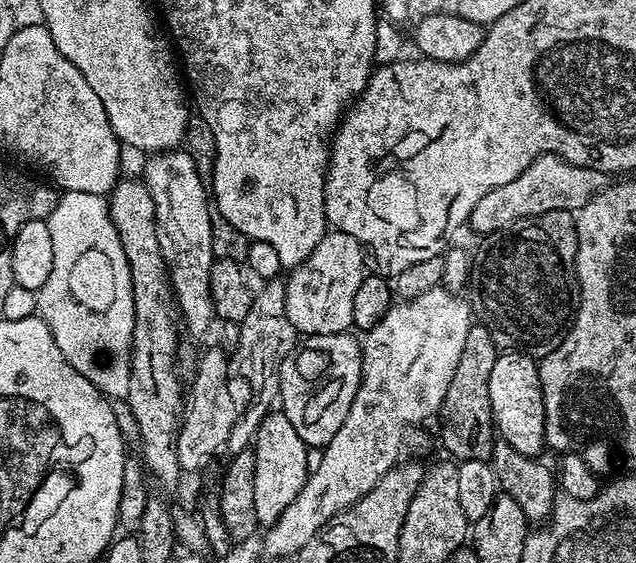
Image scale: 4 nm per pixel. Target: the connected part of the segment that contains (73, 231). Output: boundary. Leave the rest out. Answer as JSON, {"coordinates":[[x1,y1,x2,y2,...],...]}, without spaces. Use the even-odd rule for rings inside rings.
{"coordinates":[[65,192,64,195,58,199,55,210,50,214,48,222,49,229,51,230,51,246,55,249,55,262,51,266,51,278,47,278,47,282,35,296,38,306,41,307,41,309,39,309,39,315,41,319,45,321,45,325,51,330,51,334,55,338,59,350,63,350,67,362,71,362,71,366,75,366,75,370,79,370,79,374,83,374,83,378,91,381,101,392,101,395,106,398,125,398,128,394,128,388,131,386,133,327,135,326,133,278,131,276,131,270,129,269,129,259,125,253,125,247,119,238,119,234,115,230,113,219,109,217,108,199,99,194]]}

